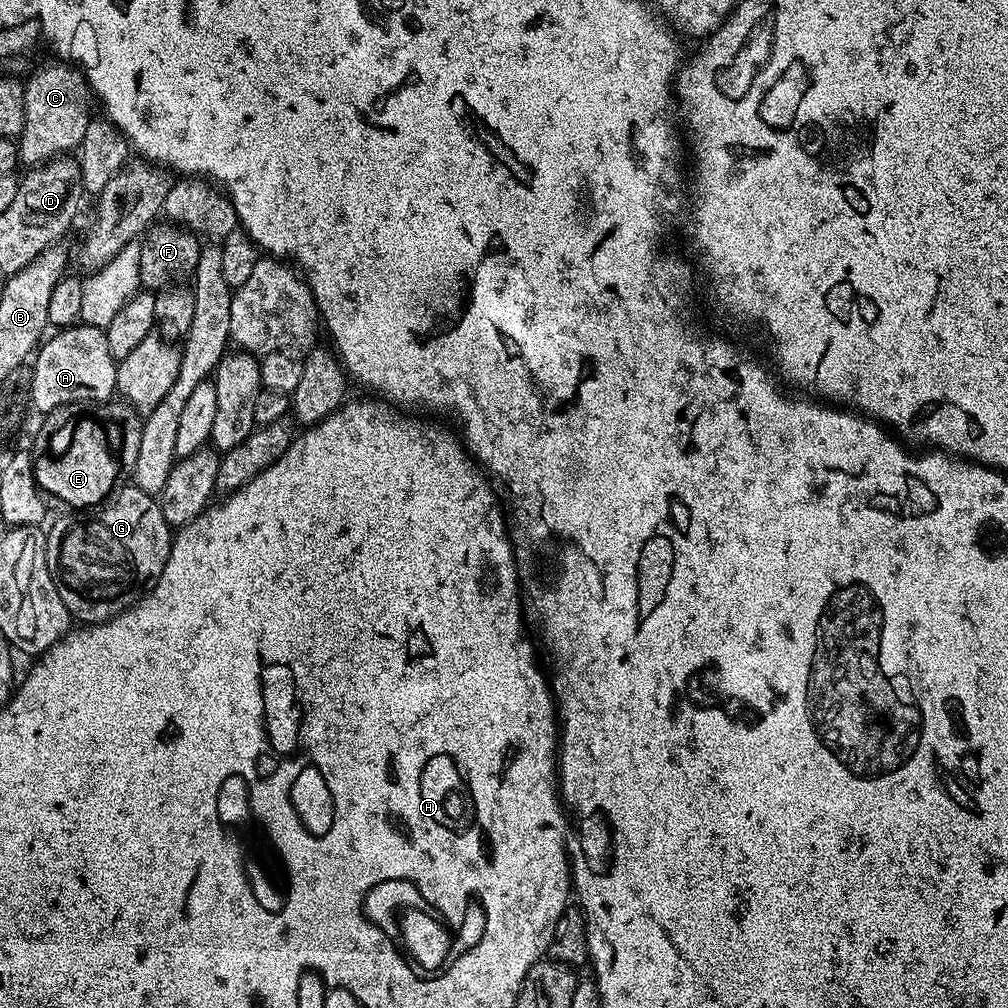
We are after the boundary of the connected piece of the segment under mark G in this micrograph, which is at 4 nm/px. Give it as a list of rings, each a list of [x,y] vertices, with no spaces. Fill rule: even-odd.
[[[124,486],[115,493],[113,502],[105,502],[91,510],[76,510],[72,516],[56,520],[46,532],[48,549],[48,569],[54,586],[66,606],[69,617],[81,625],[101,624],[113,620],[120,612],[125,612],[160,580],[162,570],[168,561],[172,549],[173,529],[168,527],[166,518],[162,518],[160,501],[151,492],[143,492],[135,486]]]

